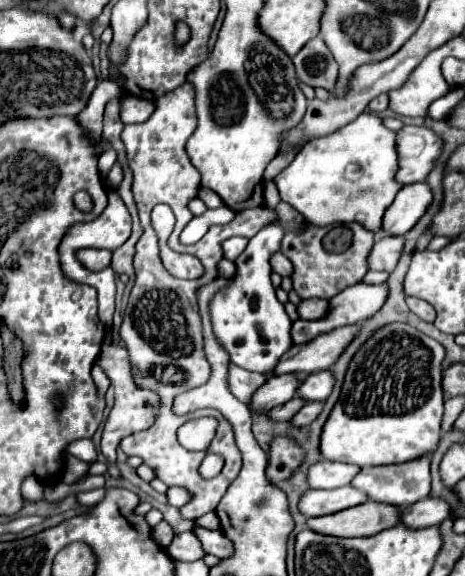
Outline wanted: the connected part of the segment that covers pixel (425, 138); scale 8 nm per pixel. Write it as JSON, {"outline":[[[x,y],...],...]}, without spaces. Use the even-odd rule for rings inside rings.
{"outline":[[[404,126],[398,132],[398,158],[400,158],[400,170],[398,170],[398,182],[414,184],[428,178],[432,172],[436,160],[442,154],[444,140],[430,128],[420,126]]]}

